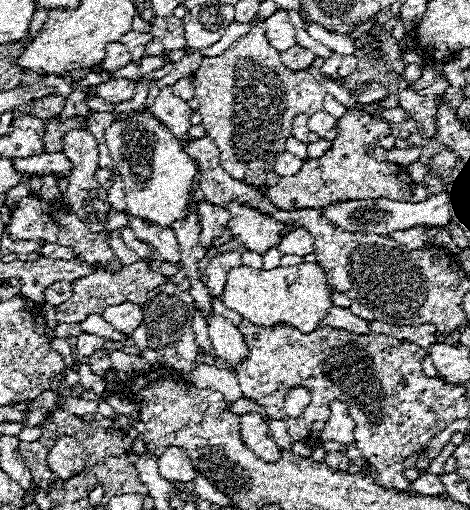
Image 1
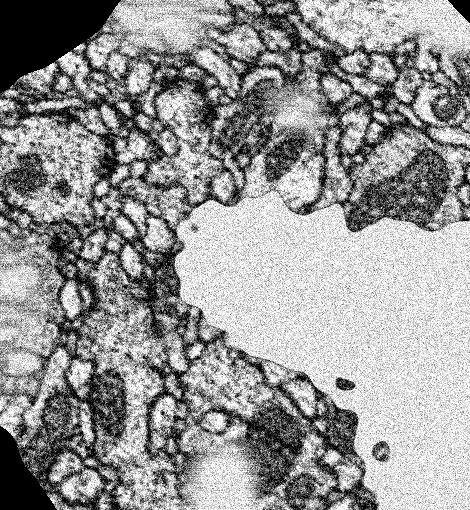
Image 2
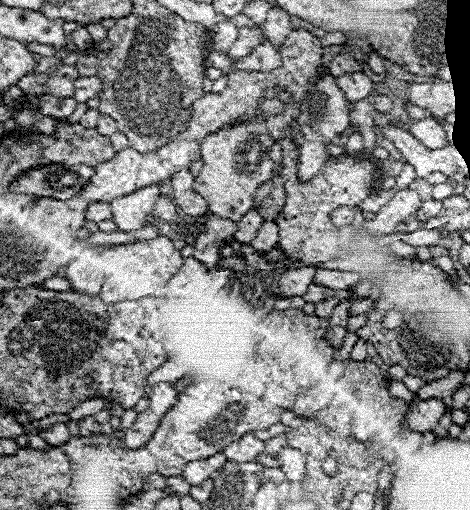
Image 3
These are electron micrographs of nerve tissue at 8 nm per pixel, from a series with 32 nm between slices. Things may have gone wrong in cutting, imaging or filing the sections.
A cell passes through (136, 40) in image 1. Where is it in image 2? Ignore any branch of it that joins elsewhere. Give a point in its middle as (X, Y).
(381, 69)

